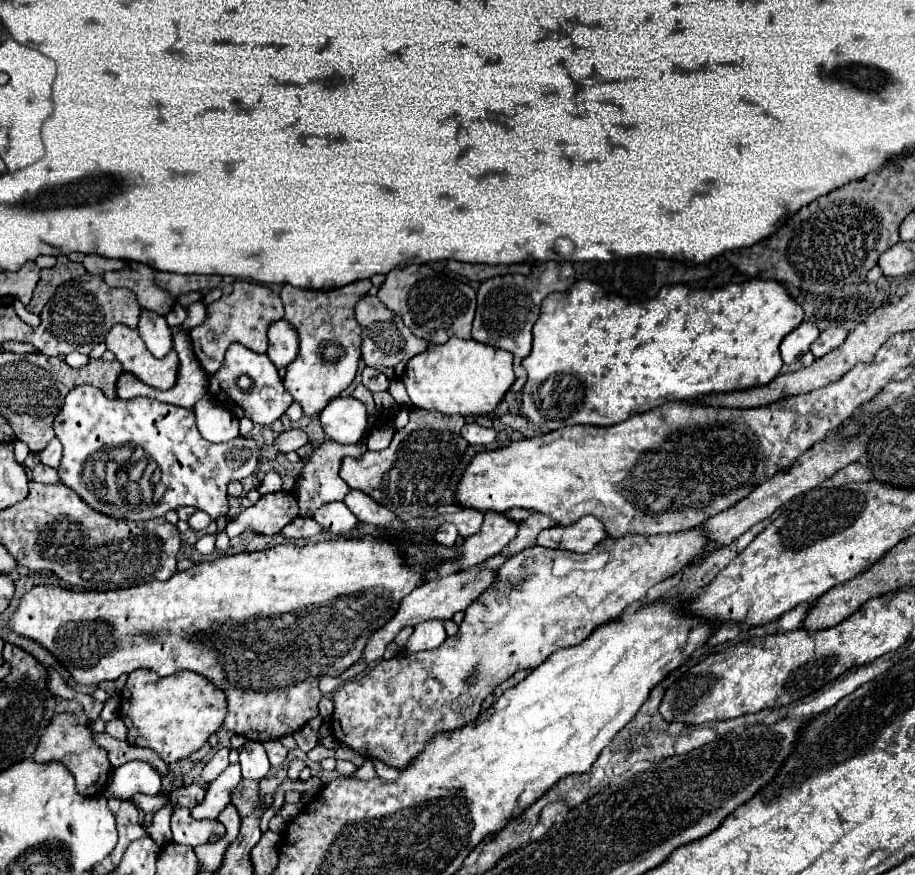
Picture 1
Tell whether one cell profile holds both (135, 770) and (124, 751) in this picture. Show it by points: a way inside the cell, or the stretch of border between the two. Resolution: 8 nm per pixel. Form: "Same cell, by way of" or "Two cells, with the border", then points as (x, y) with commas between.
Two cells, with the border (113, 768), (125, 765), (126, 763), (129, 763), (133, 760), (147, 760), (147, 762), (151, 763), (161, 773), (162, 776)

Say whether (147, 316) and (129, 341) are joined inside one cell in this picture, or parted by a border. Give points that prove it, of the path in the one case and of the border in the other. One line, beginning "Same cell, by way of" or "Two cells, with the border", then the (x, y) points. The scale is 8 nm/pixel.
Two cells, with the border (137, 328), (139, 336), (141, 336), (146, 347), (152, 352), (152, 355), (162, 358), (173, 350)

